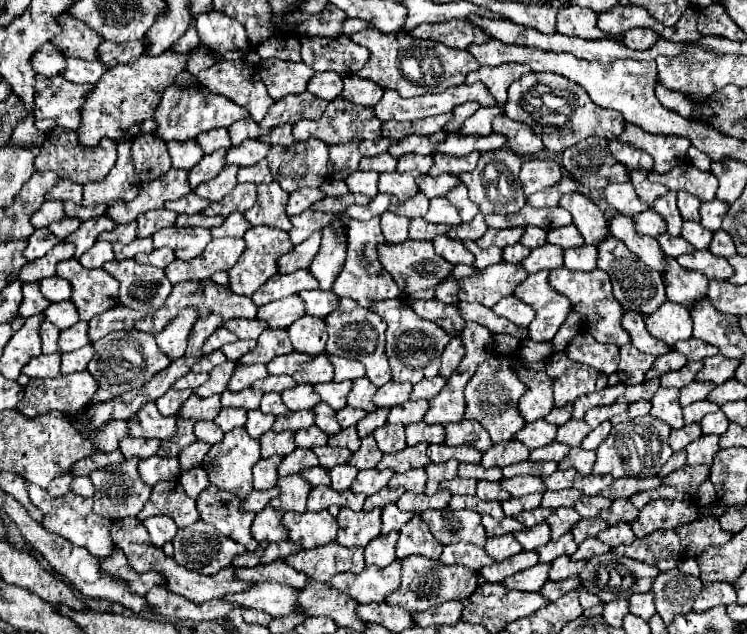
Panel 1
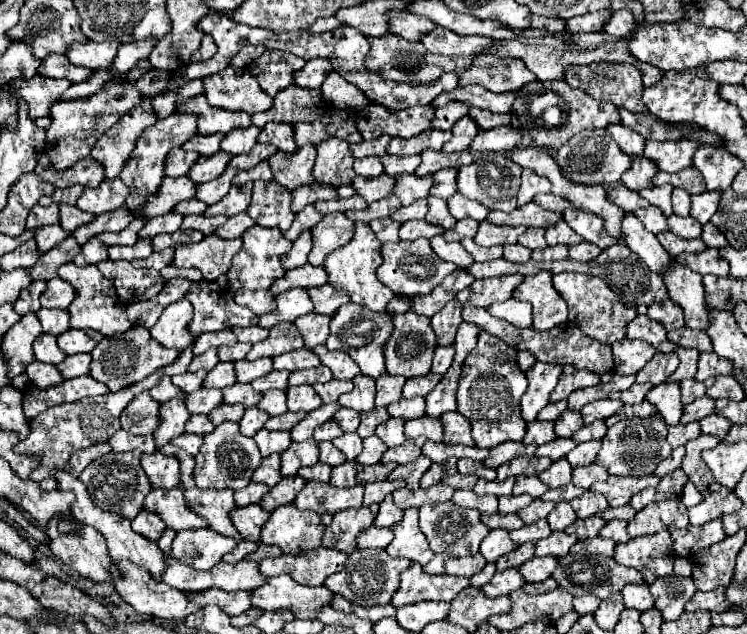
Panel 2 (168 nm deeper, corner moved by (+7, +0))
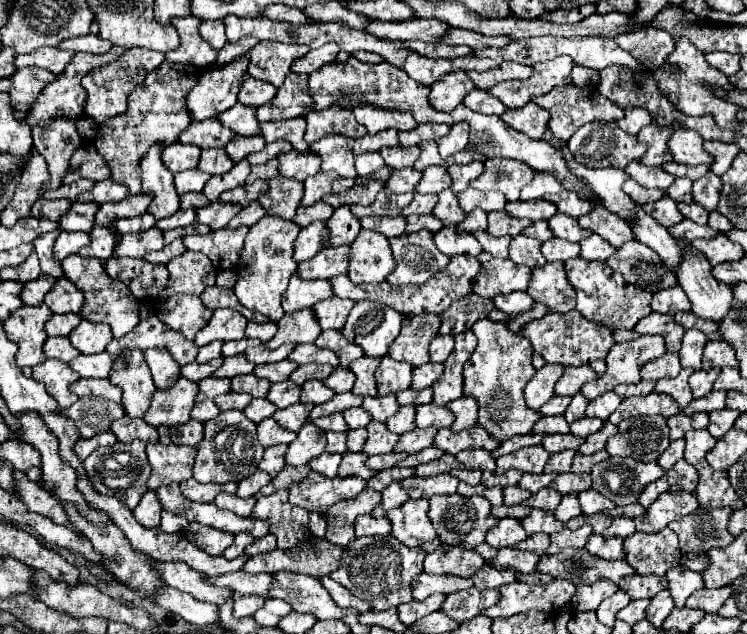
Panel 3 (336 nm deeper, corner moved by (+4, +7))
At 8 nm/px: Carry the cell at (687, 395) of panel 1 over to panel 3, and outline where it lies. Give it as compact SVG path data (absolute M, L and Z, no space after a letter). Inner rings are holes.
M696 370L690 376L690 388L692 388L694 398L706 396L712 390L712 384L718 378L718 374L720 374L720 370L708 370L708 372L706 370Z

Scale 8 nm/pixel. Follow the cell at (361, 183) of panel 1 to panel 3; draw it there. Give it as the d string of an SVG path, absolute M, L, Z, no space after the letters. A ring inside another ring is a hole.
M392 170L392 174L390 174L390 178L386 180L386 184L384 184L384 188L388 188L388 190L392 190L392 192L414 192L414 186L420 182L420 178L422 178L422 172L418 172L418 170Z

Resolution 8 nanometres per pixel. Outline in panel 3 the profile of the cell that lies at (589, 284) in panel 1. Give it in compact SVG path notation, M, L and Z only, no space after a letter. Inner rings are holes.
M574 258L564 262L566 278L576 290L576 310L592 322L598 322L610 330L632 330L636 322L644 316L648 316L650 310L650 292L644 292L628 282L616 272L612 272L604 262L588 262L582 258Z

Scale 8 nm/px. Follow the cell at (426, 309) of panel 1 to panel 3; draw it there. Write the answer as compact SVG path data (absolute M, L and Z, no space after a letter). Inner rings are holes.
M466 294L464 298L456 300L450 304L450 308L440 316L442 318L442 326L440 326L440 334L442 336L456 336L468 328L472 328L472 324L478 318L488 316L488 310L492 310L492 300L480 298L476 294Z

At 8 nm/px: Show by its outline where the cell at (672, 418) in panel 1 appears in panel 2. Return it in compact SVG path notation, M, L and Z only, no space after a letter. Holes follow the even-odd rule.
M675 381L673 383L661 383L661 385L653 387L645 399L659 409L659 415L667 425L679 423L681 413L683 413L679 383L675 383Z

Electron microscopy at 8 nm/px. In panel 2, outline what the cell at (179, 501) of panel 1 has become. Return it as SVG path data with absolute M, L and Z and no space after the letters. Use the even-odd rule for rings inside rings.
M151 489L151 493L145 497L143 507L151 513L157 513L167 527L181 531L181 529L207 529L209 523L193 513L185 499L183 489Z

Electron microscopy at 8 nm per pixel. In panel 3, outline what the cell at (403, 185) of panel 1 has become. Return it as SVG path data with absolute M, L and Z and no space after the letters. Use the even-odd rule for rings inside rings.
M432 166L422 172L422 180L416 186L416 192L420 194L438 194L440 190L446 190L450 186L448 172L440 166Z

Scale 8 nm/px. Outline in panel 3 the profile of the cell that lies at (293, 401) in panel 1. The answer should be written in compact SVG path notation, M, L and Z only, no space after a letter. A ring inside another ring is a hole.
M308 380L302 384L302 402L310 402L310 404L322 404L328 402L334 396L334 392L324 386L320 380Z

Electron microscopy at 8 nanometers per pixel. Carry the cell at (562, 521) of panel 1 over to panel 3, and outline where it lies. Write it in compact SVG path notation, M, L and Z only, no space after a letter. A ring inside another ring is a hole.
M564 494L562 496L562 502L558 504L558 508L554 510L554 516L560 520L560 522L568 522L570 518L574 518L574 516L580 516L582 514L582 510L580 510L580 506L578 506L578 498L576 498L576 494Z

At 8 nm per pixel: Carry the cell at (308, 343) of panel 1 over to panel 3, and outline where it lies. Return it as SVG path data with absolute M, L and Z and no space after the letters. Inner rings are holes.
M336 296L318 302L316 306L312 306L316 320L320 324L322 330L340 330L340 326L344 326L348 312L352 310L354 302L352 300L340 300Z

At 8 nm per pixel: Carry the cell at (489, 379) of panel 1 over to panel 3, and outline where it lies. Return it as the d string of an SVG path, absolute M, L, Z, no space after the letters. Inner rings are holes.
M480 318L472 330L478 338L478 346L464 364L464 396L472 396L478 402L478 424L498 442L516 434L528 434L542 416L530 410L524 400L524 386L536 372L530 362L534 352L532 344L524 336L508 330L506 324L488 318Z

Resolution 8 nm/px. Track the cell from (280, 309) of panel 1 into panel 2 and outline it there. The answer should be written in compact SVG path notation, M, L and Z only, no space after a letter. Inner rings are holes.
M291 289L281 295L277 295L277 309L259 317L259 325L265 329L271 329L277 323L283 321L295 321L301 315L307 315L313 311L313 303L309 301L309 295L305 289Z

